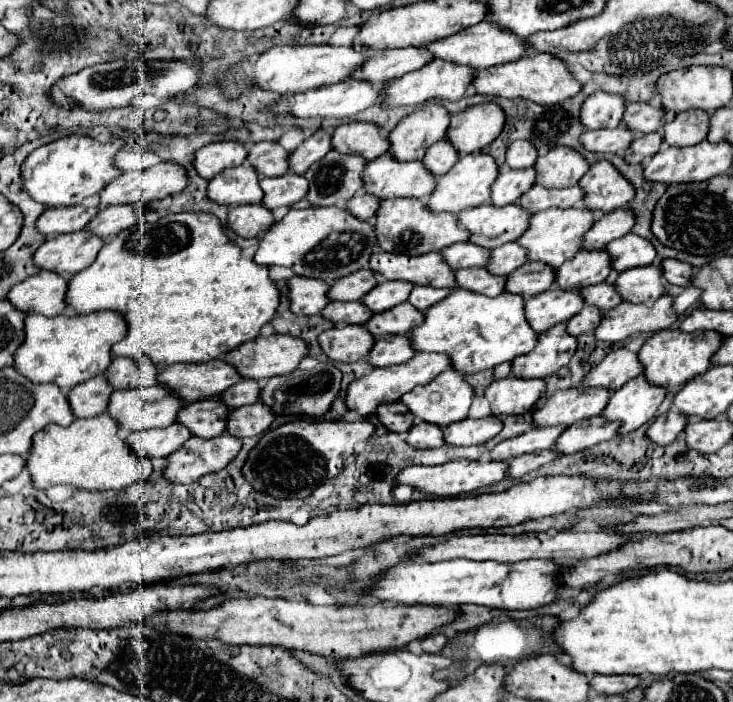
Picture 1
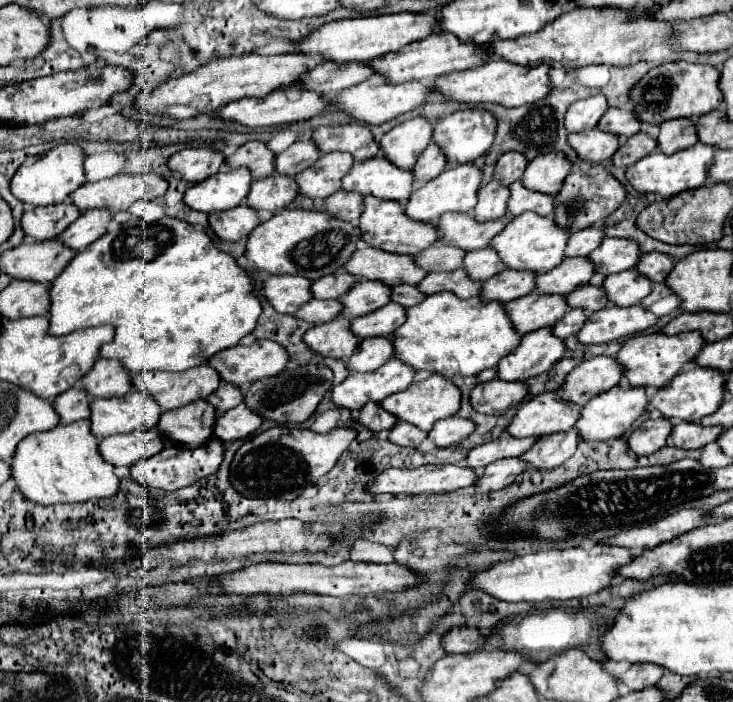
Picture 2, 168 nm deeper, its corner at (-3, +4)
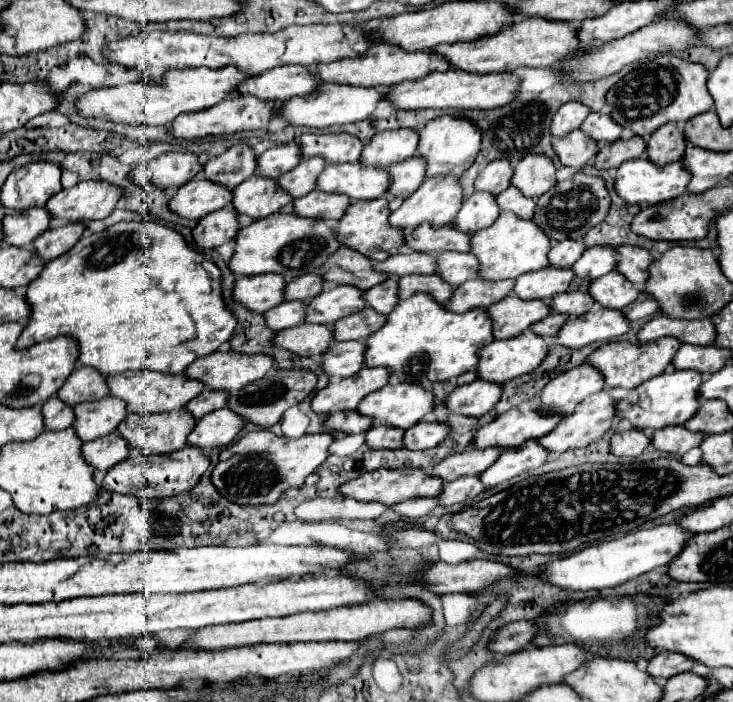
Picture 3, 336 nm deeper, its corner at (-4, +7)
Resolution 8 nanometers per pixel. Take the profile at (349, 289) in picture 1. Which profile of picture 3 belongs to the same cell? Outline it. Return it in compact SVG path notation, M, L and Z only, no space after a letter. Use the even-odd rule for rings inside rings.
M318 273L304 275L300 279L294 279L288 283L286 299L300 299L300 301L310 301L318 293L324 291L324 277Z

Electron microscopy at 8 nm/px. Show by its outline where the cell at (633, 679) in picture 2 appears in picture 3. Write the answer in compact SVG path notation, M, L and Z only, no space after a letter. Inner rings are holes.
M660 651L648 661L646 673L662 683L662 681L670 679L672 675L690 671L692 665L694 665L692 659L684 659L684 655L676 655L676 653L670 653L670 651Z

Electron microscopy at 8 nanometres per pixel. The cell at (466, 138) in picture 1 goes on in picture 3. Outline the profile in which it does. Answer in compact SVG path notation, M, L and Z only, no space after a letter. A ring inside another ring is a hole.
M442 115L432 119L422 131L420 131L420 145L418 153L428 161L428 177L432 175L456 175L460 177L476 159L482 143L482 131L476 123L464 117L454 115Z

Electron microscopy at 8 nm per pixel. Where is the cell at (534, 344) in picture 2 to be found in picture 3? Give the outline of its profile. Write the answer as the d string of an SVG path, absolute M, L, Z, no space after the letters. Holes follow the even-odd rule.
M526 331L518 337L506 339L506 341L492 341L488 347L484 347L484 351L480 351L480 363L476 367L480 379L484 381L492 381L492 383L508 383L514 377L526 375L534 369L540 367L540 363L546 359L548 355L548 345L540 335L534 335L532 331Z

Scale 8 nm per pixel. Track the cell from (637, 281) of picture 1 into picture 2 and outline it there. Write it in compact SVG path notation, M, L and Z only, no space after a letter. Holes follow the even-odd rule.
M631 268L631 270L619 272L619 274L607 276L601 288L605 290L607 300L611 304L635 306L651 292L651 282L643 274L639 274Z

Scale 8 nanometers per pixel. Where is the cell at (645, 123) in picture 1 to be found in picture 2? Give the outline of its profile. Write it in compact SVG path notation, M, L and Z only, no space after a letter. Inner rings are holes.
M609 108L603 118L599 120L599 130L615 134L615 136L633 136L639 132L641 122L635 118L631 110L619 110L619 108Z

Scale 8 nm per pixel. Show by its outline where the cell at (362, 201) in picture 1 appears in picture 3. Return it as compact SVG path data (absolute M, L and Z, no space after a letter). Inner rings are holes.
M316 189L300 199L294 199L294 213L296 215L316 215L316 219L340 219L344 217L348 205L350 205L348 195L324 193Z

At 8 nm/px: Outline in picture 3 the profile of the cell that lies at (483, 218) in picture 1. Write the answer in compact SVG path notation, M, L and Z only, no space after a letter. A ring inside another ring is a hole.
M430 223L418 225L406 235L406 245L414 251L470 251L470 233L456 229L452 223L442 227L432 227Z

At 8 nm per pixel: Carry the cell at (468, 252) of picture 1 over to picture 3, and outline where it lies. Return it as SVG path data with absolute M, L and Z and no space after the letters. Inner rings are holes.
M404 251L388 261L376 263L376 269L392 275L410 275L410 273L436 273L436 257L432 253L422 253L422 251Z

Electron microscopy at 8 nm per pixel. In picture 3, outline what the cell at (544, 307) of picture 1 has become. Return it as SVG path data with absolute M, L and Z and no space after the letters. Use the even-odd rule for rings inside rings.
M512 293L488 307L488 313L494 319L494 337L510 339L520 335L522 331L528 331L530 325L538 323L540 319L548 317L552 309L546 301L524 301Z

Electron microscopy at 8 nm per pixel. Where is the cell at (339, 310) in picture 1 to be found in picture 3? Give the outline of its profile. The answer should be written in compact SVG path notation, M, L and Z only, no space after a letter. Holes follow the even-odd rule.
M284 301L280 307L264 313L266 323L274 329L286 329L286 327L296 327L306 321L306 301Z

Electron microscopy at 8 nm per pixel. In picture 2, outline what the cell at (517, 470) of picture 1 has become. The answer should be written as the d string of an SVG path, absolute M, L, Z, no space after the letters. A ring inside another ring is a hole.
M507 458L507 460L493 462L475 480L473 490L475 490L475 494L487 494L493 490L501 490L501 488L509 486L523 470L527 470L527 464L519 458Z

